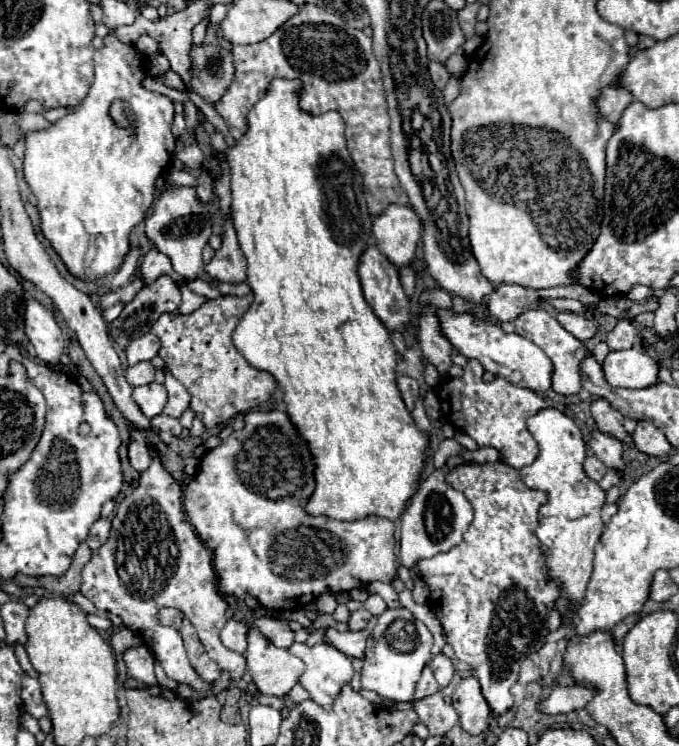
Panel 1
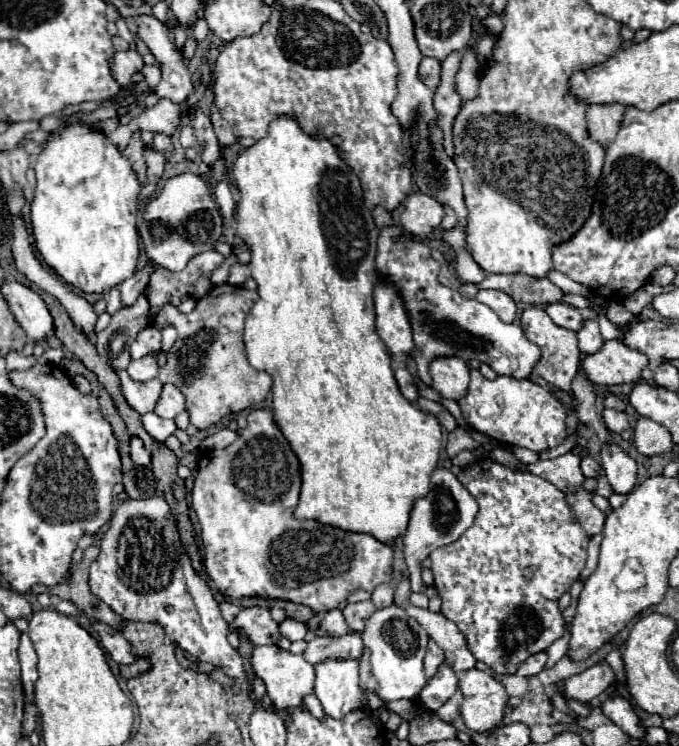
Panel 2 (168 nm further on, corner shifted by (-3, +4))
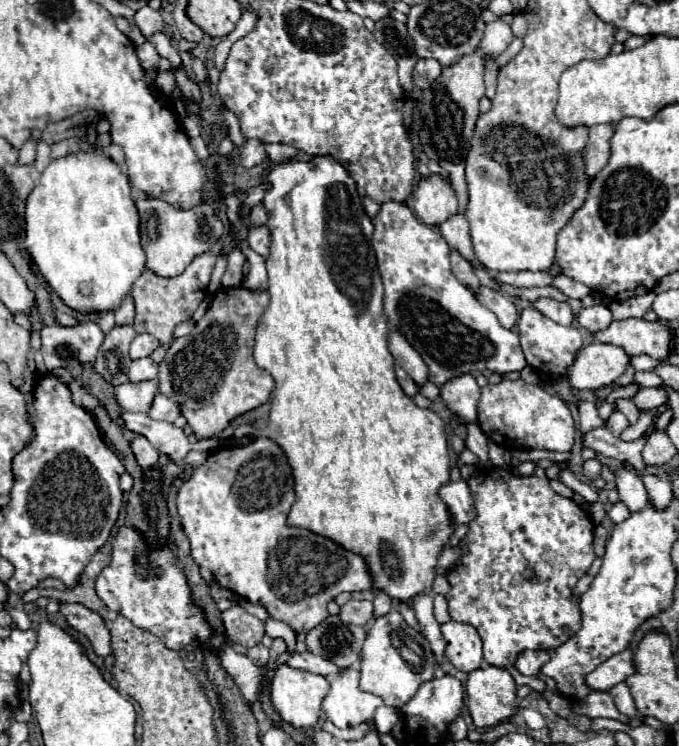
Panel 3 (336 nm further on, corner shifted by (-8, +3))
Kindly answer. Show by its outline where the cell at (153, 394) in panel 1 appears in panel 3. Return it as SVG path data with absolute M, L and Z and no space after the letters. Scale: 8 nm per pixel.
M141 381L141 383L123 383L115 387L115 399L125 411L149 411L151 399L157 395L157 381Z

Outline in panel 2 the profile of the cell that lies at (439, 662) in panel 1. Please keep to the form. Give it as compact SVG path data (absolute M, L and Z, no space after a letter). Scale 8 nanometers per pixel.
M442 664L436 672L436 676L424 686L424 690L418 694L418 698L424 702L428 710L438 710L458 688L456 672L450 664Z

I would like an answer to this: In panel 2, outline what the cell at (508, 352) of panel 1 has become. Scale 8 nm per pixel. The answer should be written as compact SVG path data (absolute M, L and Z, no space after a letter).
M398 226L384 228L378 236L376 266L382 276L394 282L404 298L414 332L414 360L418 364L418 378L430 386L428 364L440 356L460 356L462 360L480 360L496 374L518 380L530 378L538 360L540 348L530 342L520 324L502 322L494 310L478 300L466 300L460 292L450 290L438 282L438 262L430 256L430 248L414 238L402 236Z

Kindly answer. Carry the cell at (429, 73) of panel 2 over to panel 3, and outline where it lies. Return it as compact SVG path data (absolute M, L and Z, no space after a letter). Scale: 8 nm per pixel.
M419 59L413 69L413 81L419 89L427 89L441 75L441 65L435 59Z

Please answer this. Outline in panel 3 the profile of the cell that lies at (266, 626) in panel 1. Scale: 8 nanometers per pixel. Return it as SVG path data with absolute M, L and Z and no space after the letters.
M231 605L227 611L221 611L221 621L225 625L227 637L231 643L241 643L243 647L253 647L265 635L263 621L249 615L243 607Z

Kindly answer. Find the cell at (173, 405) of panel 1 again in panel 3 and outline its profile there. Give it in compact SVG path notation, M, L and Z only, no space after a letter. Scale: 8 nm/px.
M155 395L153 405L149 409L149 417L173 423L179 417L179 407L175 407L175 403L171 403L171 399L167 399L165 395Z

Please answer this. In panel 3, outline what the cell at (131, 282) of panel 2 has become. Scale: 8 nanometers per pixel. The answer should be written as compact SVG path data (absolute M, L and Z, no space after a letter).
M129 295L121 303L121 307L115 311L115 323L117 325L131 325L133 323L133 317L135 317L135 309L133 309L133 299Z

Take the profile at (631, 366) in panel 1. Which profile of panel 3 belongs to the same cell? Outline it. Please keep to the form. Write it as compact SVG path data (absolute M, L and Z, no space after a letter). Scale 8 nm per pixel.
M593 341L585 345L567 369L567 379L573 389L599 389L613 385L627 369L629 355L615 345Z

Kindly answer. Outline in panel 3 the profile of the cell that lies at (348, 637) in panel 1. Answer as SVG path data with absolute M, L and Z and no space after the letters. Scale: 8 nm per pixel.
M309 651L297 655L293 653L287 659L287 665L293 669L301 669L301 671L309 671L309 673L317 673L323 677L331 677L339 673L339 667L335 667L335 663L327 663L327 659L319 659L317 655L311 655Z

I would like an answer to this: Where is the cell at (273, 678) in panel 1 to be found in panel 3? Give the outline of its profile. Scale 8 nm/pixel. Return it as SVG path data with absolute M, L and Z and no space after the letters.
M279 665L275 669L275 677L271 681L271 701L283 721L291 723L295 729L317 729L321 717L321 701L329 693L329 681L321 675L311 675L307 671L295 671L287 665Z

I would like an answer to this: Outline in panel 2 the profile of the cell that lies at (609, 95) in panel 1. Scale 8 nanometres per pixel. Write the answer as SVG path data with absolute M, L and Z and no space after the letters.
M590 104L586 110L586 120L588 120L588 130L590 136L604 146L610 144L622 124L626 106L622 104Z

